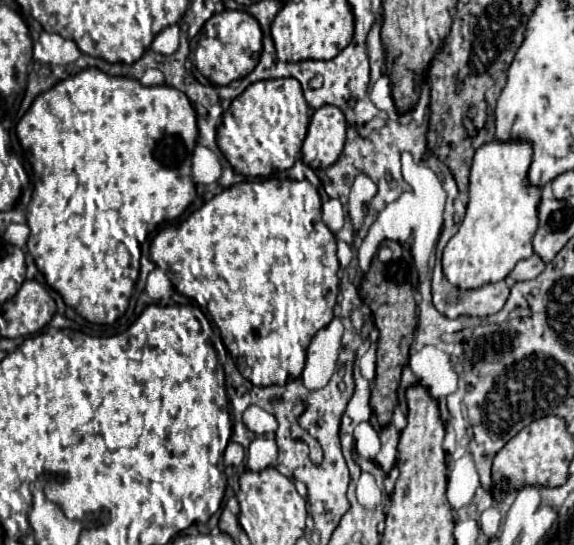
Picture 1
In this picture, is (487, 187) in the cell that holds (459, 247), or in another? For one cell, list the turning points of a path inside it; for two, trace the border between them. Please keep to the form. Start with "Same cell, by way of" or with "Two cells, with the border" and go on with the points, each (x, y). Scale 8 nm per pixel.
Same cell, by way of (459, 245)

